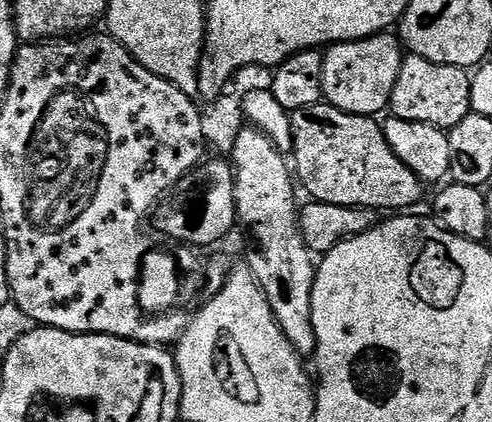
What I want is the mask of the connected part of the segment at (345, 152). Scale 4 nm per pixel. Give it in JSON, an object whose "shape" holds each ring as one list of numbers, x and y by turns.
{"shape":[[322,102,315,106,303,106,303,110,291,113,293,131,292,163,300,187,310,192,319,204,371,208,385,214,397,214,402,210,413,210,425,196,426,181,423,181,391,150,385,137,384,127,371,116,356,116,339,110,333,104]]}

